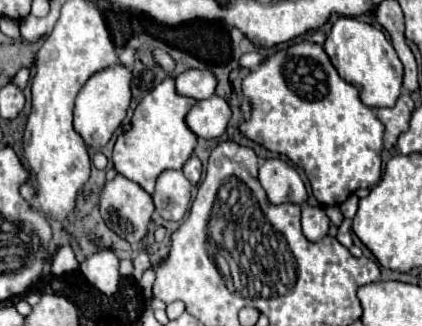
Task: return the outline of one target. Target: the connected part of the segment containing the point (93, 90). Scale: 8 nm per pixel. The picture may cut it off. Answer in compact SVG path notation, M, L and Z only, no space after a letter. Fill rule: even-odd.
M114 64L108 66L94 76L88 78L88 82L82 86L80 94L76 96L76 106L74 106L74 128L76 132L84 138L86 144L94 148L106 146L106 142L112 138L112 134L122 126L126 118L126 110L132 100L132 70Z

